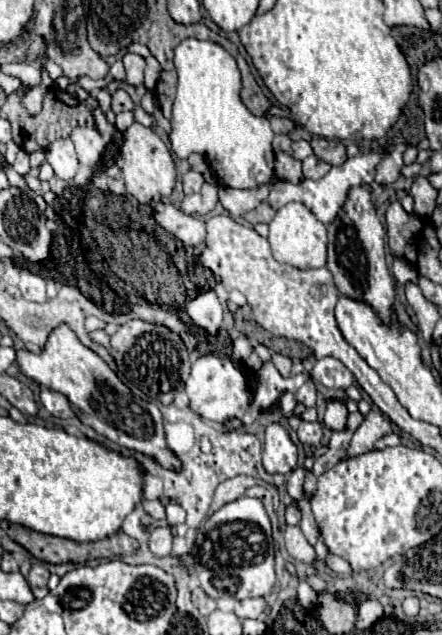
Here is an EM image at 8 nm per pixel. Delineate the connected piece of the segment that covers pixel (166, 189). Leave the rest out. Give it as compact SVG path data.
M133 122L125 132L125 140L121 146L121 158L123 158L123 180L127 192L141 204L149 204L151 200L161 200L171 196L175 182L177 182L177 170L175 160L171 156L171 150L167 144L151 130L141 126L139 122Z

